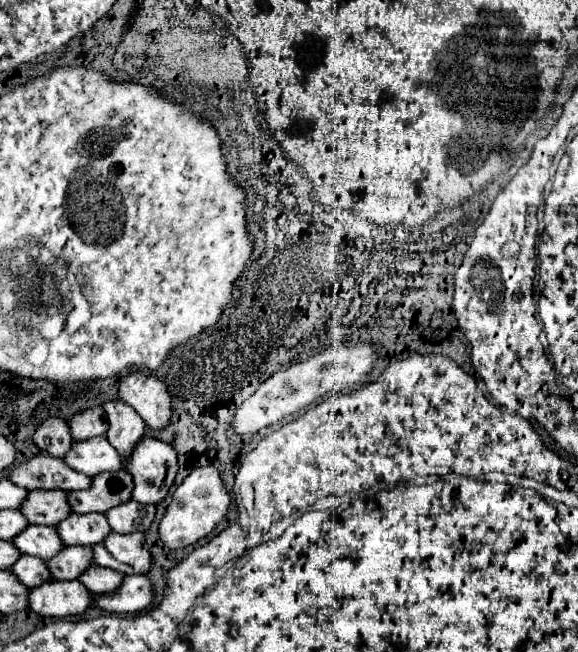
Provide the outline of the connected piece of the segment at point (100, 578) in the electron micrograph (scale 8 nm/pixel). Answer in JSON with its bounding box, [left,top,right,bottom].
[78,566,124,594]

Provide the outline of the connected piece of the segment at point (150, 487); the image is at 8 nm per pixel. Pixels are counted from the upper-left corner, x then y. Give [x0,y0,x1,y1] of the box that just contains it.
[122,438,178,504]

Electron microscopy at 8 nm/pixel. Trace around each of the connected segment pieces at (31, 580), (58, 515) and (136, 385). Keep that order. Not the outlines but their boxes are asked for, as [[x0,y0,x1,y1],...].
[[12,554,50,588],[20,490,70,526],[118,372,170,428]]

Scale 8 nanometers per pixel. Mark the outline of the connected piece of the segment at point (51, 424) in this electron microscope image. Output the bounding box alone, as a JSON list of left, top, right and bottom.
[32,418,72,458]

